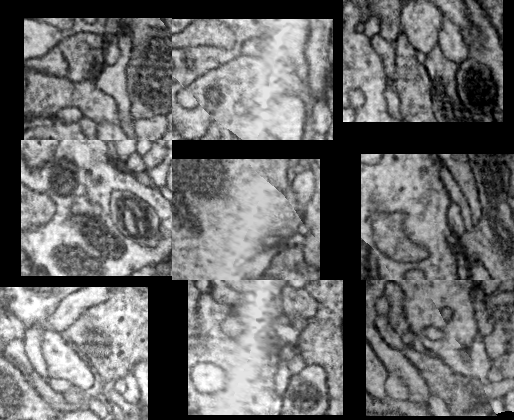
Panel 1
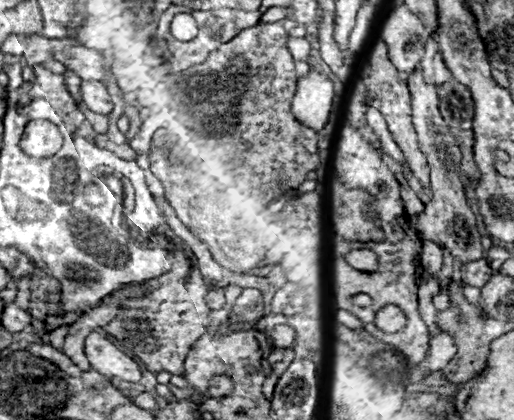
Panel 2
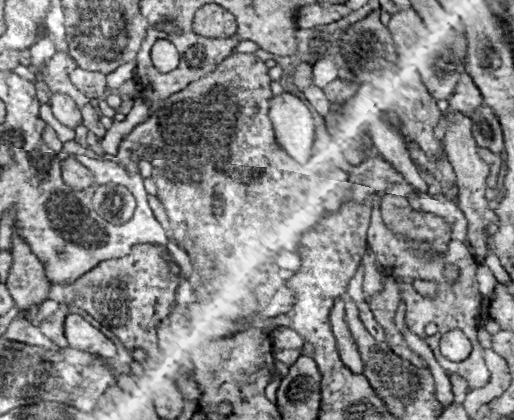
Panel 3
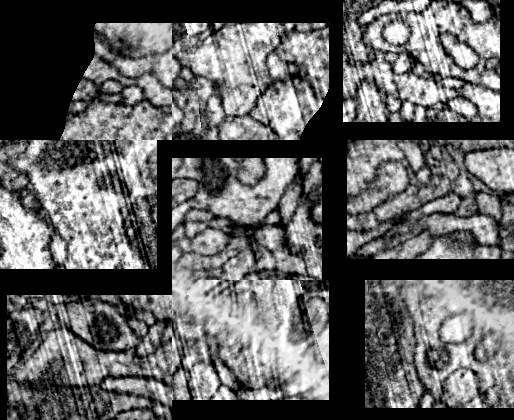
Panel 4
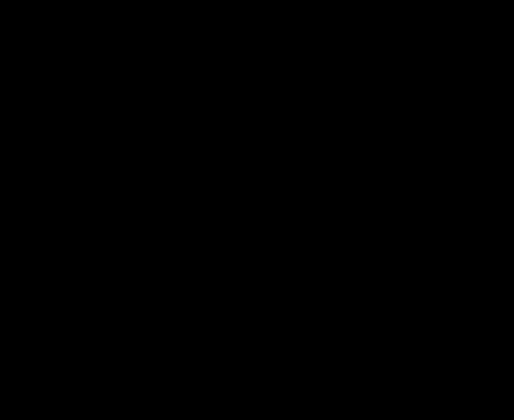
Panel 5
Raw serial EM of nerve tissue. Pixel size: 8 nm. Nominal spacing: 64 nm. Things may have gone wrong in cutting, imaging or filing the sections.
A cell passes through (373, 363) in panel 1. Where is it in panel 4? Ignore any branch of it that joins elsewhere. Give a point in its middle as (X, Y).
(161, 393)

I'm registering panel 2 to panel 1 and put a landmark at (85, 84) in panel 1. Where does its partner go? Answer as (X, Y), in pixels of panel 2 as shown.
(64, 36)

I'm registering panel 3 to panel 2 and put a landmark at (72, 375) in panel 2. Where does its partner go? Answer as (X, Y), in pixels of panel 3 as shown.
(56, 356)

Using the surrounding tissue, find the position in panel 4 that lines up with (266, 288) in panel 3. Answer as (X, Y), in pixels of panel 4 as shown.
(16, 174)

